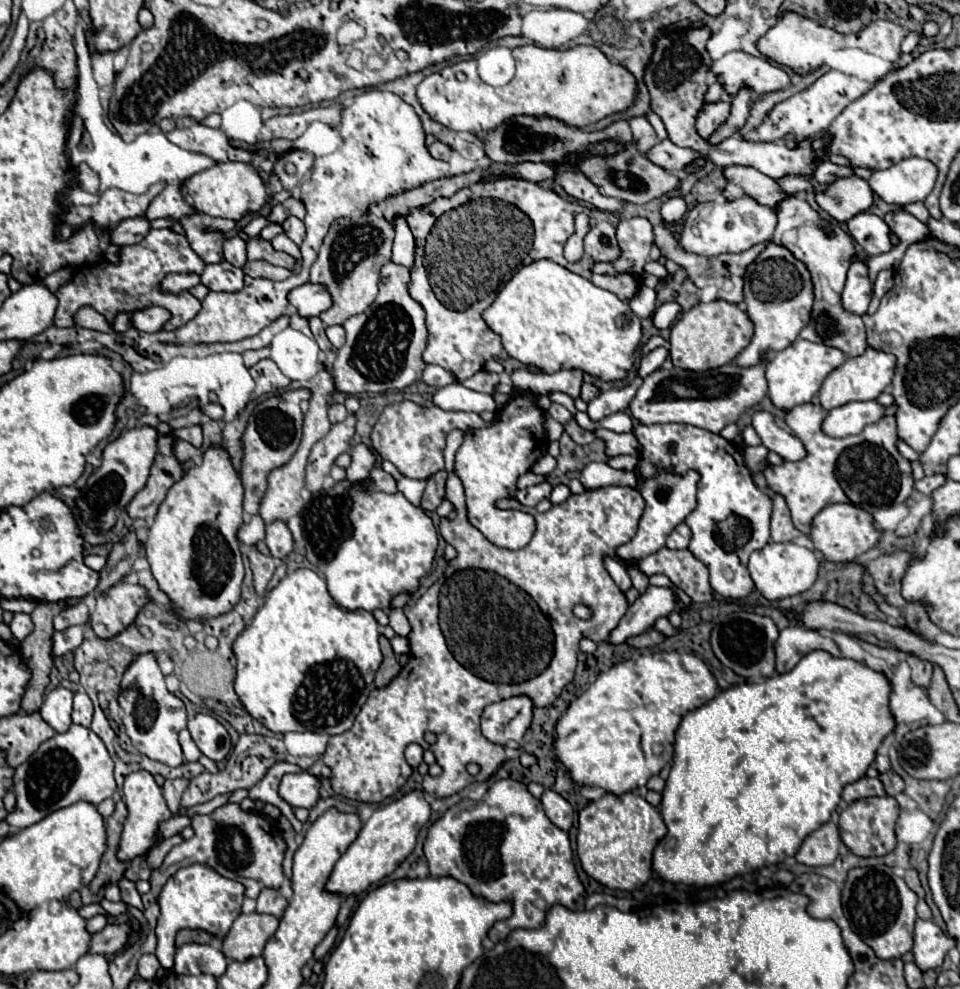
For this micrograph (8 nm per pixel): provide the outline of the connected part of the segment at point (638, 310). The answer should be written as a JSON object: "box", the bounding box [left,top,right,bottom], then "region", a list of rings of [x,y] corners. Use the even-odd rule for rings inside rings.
{"box":[628,284,656,318],"region":[[[640,284],[636,296],[628,304],[630,304],[630,308],[634,310],[636,316],[650,318],[654,314],[654,310],[656,310],[656,292],[652,288]]]}

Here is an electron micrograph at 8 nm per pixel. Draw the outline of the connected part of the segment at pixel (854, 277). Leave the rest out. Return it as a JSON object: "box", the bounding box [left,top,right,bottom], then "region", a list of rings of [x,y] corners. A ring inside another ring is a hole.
{"box":[842,260,872,316],"region":[[[854,260],[848,268],[846,288],[842,292],[842,304],[848,312],[862,316],[872,298],[872,284],[868,278],[868,264],[866,260]]]}

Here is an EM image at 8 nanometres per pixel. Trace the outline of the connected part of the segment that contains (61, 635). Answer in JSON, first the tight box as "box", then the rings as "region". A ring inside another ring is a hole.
{"box":[54,626,84,656],"region":[[[78,626],[78,630],[62,630],[62,632],[56,632],[54,634],[54,656],[64,656],[66,652],[78,648],[84,640],[84,634],[82,634],[82,626]]]}

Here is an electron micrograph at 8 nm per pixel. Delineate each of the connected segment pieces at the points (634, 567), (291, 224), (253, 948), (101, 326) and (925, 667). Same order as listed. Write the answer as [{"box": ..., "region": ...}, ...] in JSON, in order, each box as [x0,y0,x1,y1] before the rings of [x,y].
[{"box":[616,470,698,592],"region":[[[694,470],[678,476],[678,474],[672,474],[672,472],[660,472],[656,478],[652,480],[644,480],[640,482],[636,488],[640,490],[642,498],[646,500],[646,510],[640,518],[640,524],[638,524],[638,530],[636,530],[636,536],[628,542],[628,544],[622,544],[616,548],[616,556],[622,564],[626,564],[626,572],[630,574],[632,578],[632,584],[634,588],[638,588],[640,592],[646,590],[648,586],[648,576],[638,568],[638,560],[658,552],[664,544],[666,544],[666,538],[670,536],[670,532],[680,524],[684,522],[684,518],[696,508],[696,482],[698,482],[698,474]]]},{"box":[282,216,306,244],"region":[[[288,216],[284,222],[282,222],[282,228],[284,228],[284,234],[294,242],[294,244],[302,244],[306,232],[304,232],[304,226],[302,226],[302,220],[296,218],[296,216]]]},{"box":[222,914,280,962],"region":[[[240,914],[232,924],[228,936],[222,942],[224,956],[244,962],[248,958],[256,958],[262,954],[268,938],[278,930],[280,920],[268,914]]]},{"box":[74,306,112,332],"region":[[[84,306],[74,316],[74,324],[82,328],[92,328],[100,332],[112,332],[112,324],[106,324],[106,318],[100,312],[94,312],[91,306]]]},{"box":[906,656,932,688],"region":[[[908,656],[906,662],[912,668],[912,682],[916,686],[920,686],[920,688],[928,688],[930,680],[932,680],[932,664],[924,662],[924,660],[916,658],[916,656]]]}]

